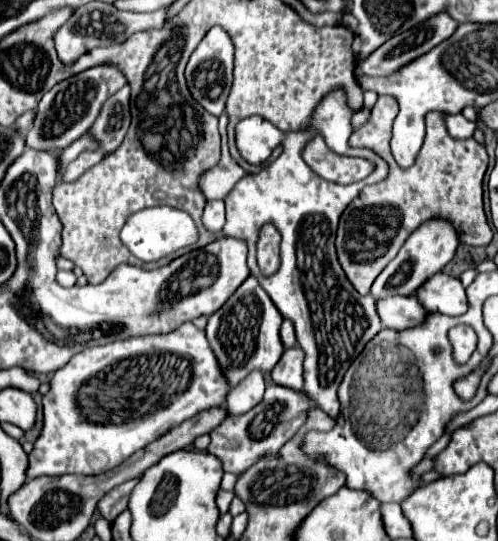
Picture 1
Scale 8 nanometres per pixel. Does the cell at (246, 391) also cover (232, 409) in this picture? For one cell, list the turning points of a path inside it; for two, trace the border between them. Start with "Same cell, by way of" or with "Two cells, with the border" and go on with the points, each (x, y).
Same cell, by way of (241, 400)

